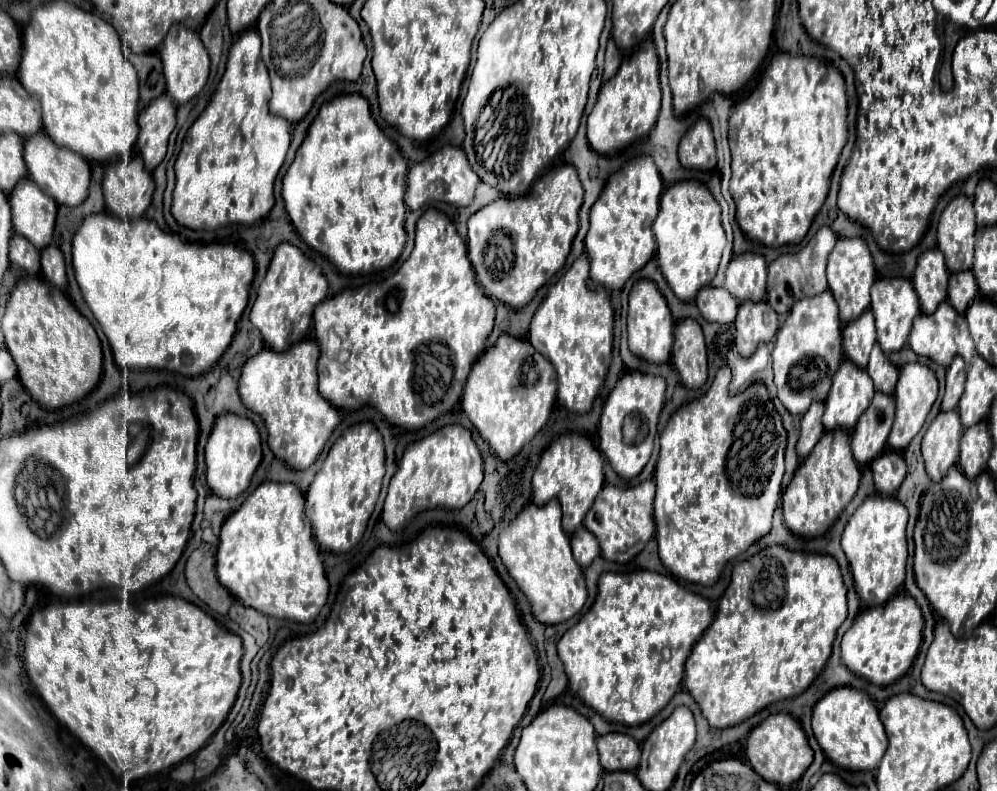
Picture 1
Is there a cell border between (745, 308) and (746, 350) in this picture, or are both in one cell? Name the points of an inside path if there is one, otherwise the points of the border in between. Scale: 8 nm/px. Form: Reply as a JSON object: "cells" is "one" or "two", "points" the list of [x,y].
{"cells":"one","points":[[745,332]]}

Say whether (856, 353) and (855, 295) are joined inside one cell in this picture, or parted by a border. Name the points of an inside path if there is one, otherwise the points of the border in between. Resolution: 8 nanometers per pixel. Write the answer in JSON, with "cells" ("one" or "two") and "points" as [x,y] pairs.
{"cells":"two","points":[[843,325],[853,322],[855,319],[857,319],[858,316],[865,314],[865,311],[870,310]]}

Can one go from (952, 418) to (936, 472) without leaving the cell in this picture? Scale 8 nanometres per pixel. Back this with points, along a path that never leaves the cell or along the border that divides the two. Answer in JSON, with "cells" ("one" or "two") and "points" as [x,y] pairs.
{"cells":"one","points":[[934,470]]}

